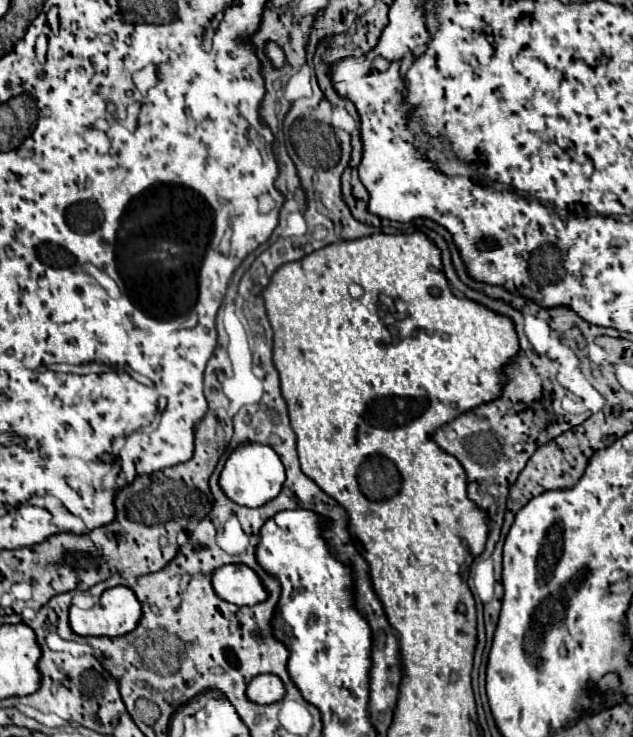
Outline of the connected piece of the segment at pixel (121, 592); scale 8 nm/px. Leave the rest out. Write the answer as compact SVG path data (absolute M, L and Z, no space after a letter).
M119 585L113 589L105 589L99 597L99 603L91 609L79 609L77 605L71 605L69 609L69 627L79 637L117 637L133 631L141 619L141 605L137 603L137 597L127 587Z

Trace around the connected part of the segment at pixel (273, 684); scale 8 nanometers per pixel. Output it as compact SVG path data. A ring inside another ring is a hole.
M257 675L251 679L245 691L247 699L257 705L269 705L275 701L281 701L285 695L283 683L275 675Z

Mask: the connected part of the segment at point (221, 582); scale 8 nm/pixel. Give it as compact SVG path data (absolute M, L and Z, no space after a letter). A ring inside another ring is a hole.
M223 565L215 569L211 587L219 599L235 605L253 605L267 599L267 591L259 583L259 577L245 565Z

